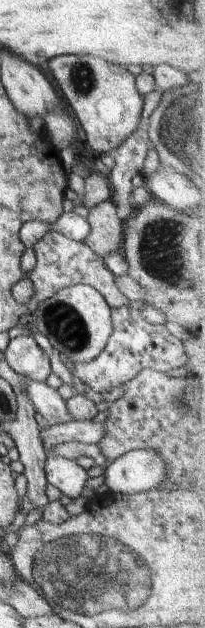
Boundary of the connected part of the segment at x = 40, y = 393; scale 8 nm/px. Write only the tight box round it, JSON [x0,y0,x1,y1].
[25,378,72,425]

